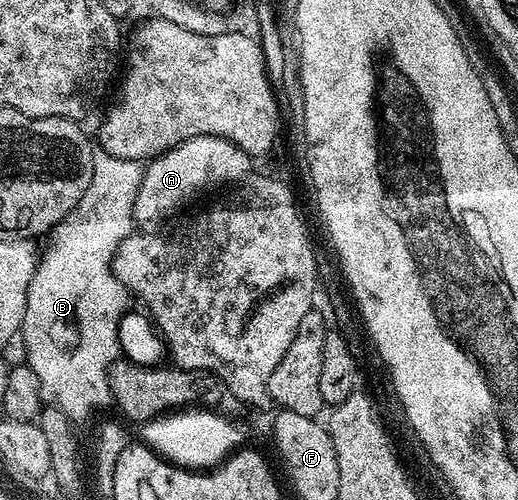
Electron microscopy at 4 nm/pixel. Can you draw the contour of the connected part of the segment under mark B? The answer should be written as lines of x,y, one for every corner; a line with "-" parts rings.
98,152
93,158
93,174
91,175
91,183
87,187
87,191
83,195
83,199
77,205
77,208
57,226
52,234
53,246
49,250
44,250
43,256
38,260
37,270
29,284
29,291
25,295
25,317
21,320
21,328
19,330
20,340
25,340
25,357
24,360
33,368
35,375
39,375
39,383
41,384
41,392
54,406
57,406
69,417
73,423
79,423
92,409
101,409
107,406
113,400
113,393
109,390
109,368
112,367
114,361
118,360
121,353
121,345
119,339
119,325
121,317
127,312
125,304
131,301
131,294
125,288
125,284
117,278
115,272
115,258
118,249
125,244
130,235
135,231
135,218
133,215
133,204
135,203
135,195
137,189
141,186
141,175
143,169
136,161
124,161
118,157
112,157
103,152

